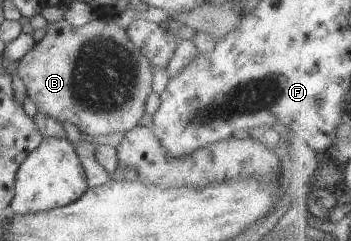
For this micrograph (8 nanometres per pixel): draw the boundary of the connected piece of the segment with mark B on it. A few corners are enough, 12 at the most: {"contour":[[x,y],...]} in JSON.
{"contour":[[102,18],[17,61],[37,111],[92,137],[145,116],[152,67]]}

